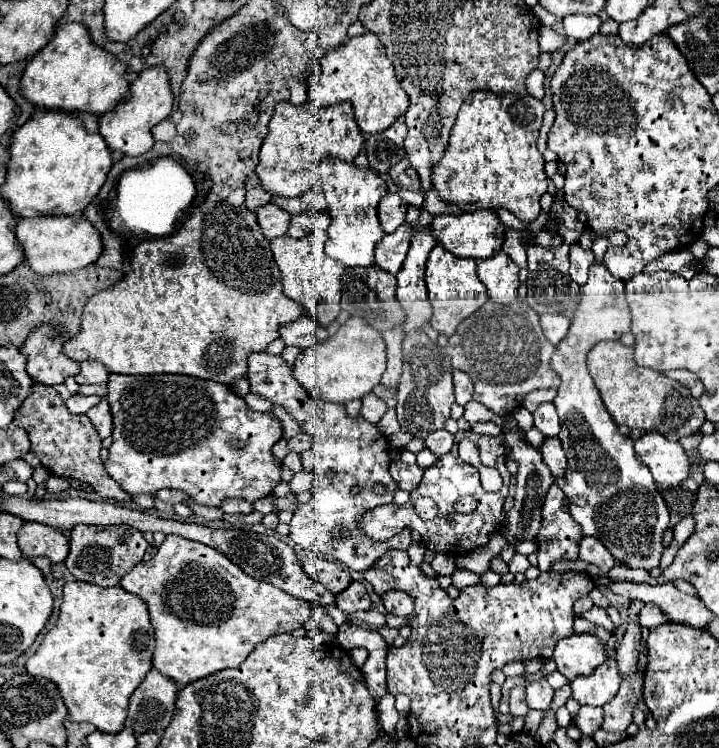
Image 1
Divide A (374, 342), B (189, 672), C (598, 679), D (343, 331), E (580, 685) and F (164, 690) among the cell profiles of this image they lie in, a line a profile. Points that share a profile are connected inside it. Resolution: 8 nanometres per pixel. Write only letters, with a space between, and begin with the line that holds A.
A D
B
C E
F

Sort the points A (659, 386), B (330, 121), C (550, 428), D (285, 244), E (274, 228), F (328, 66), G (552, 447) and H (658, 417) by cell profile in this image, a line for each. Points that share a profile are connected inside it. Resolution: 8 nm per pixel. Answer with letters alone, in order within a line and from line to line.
A H
B
C
D
E
F
G

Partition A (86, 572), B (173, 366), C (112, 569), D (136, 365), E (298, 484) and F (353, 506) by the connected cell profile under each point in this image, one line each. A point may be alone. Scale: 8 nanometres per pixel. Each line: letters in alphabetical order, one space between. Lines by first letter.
A C
B D
E
F

